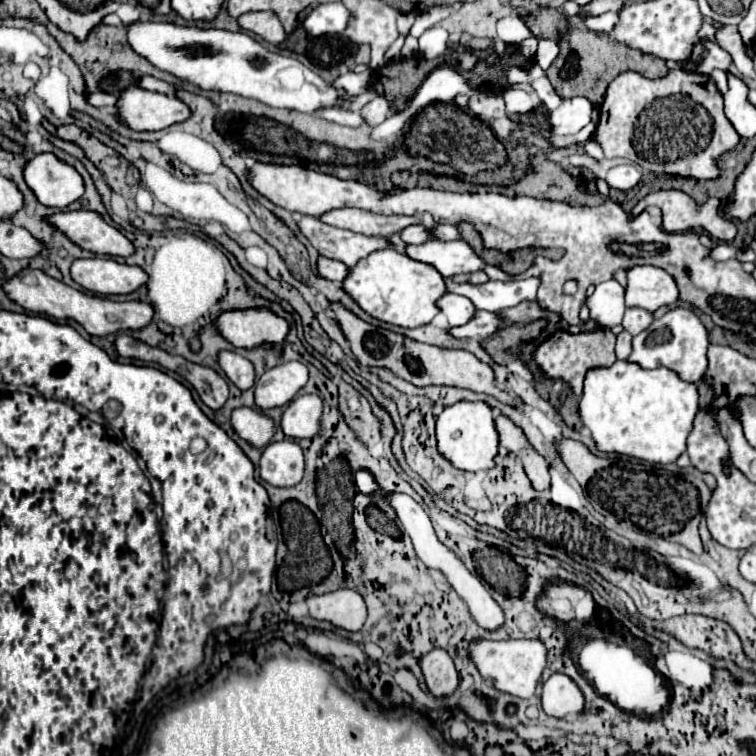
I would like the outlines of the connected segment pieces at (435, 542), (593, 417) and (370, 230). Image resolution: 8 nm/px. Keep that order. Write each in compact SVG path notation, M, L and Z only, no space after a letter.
M391 494L389 500L391 500L391 506L393 506L395 512L397 512L399 522L401 522L403 528L407 530L407 534L409 534L409 538L411 538L411 542L413 542L413 548L415 548L415 552L417 552L417 556L423 560L423 564L425 564L427 568L433 568L433 570L443 572L443 576L449 580L449 584L451 584L453 590L459 594L459 598L467 604L467 608L469 608L473 620L475 620L481 628L491 630L491 632L503 628L503 624L505 624L503 608L495 602L495 598L491 596L491 592L489 592L489 588L485 586L485 582L483 582L479 576L471 574L471 572L465 568L463 560L461 560L451 548L447 548L447 546L437 538L435 528L433 528L433 524L431 524L431 518L429 518L429 514L423 510L423 506L419 506L419 504L417 504L411 496L407 496L407 494Z
M615 360L611 368L589 370L585 376L583 398L579 402L579 416L583 424L591 430L599 450L635 456L639 460L647 460L655 464L675 462L687 450L685 442L689 432L693 430L693 420L697 410L699 410L699 392L693 382L681 380L669 368L645 370L625 360Z
M357 208L331 210L331 214L323 214L319 220L329 226L345 228L365 236L391 236L391 234L399 234L411 224L423 222L419 216L381 216Z

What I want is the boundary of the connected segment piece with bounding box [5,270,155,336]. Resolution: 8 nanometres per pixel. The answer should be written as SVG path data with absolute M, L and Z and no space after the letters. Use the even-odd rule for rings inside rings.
M23 270L5 284L5 292L25 310L35 314L47 314L51 318L71 318L79 322L91 336L107 336L121 330L143 330L153 322L153 306L147 302L113 302L95 294L79 292L41 270Z

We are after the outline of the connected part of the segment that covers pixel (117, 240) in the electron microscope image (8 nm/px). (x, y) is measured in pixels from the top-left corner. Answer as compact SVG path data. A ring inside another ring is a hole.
M93 210L79 212L57 212L51 216L57 230L63 230L75 244L95 254L109 256L131 256L135 254L133 242L123 236L117 228L109 226L101 214Z

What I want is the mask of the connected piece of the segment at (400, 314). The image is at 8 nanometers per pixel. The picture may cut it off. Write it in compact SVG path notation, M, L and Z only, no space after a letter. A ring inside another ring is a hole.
M383 248L351 268L343 290L347 290L369 316L403 328L417 328L429 324L439 314L437 300L447 292L447 286L443 276L431 264L413 260L397 250Z

